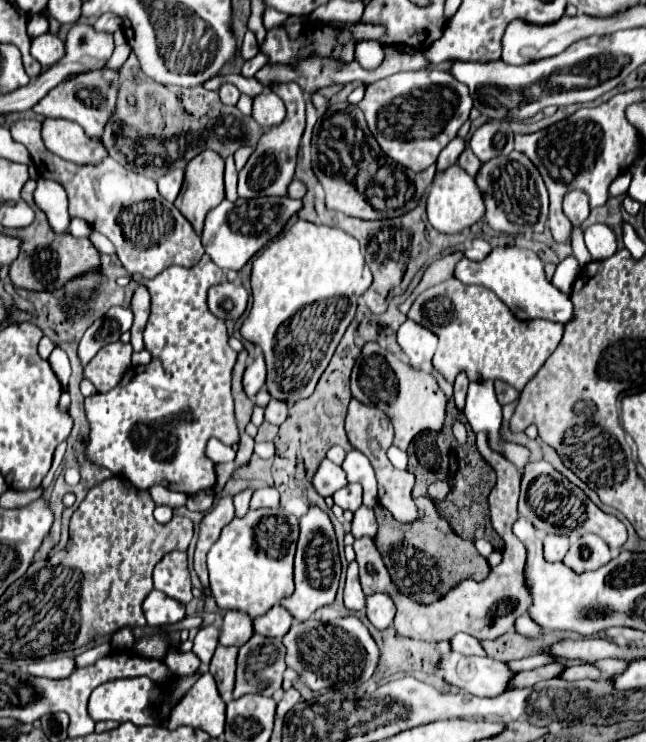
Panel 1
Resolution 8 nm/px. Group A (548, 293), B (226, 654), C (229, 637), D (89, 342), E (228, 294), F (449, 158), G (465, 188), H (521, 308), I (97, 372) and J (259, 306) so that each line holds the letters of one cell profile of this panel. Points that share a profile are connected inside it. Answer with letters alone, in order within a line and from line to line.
A H
B
C
D
E
F
G
I
J

